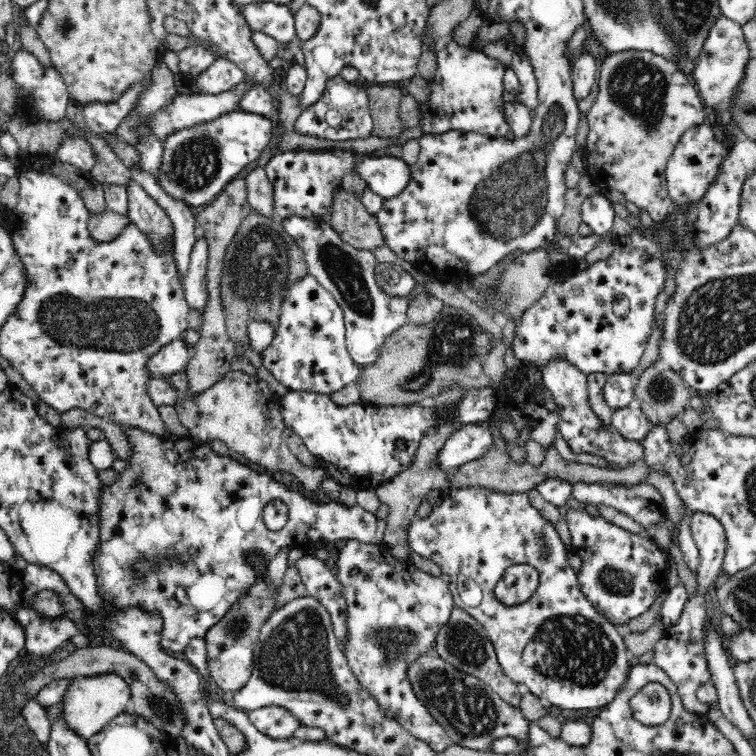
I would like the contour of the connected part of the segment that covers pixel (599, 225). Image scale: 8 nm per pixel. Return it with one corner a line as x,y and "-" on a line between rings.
600,191
588,198
585,198
581,207
582,223
590,226
592,235
600,237
611,233
615,218
612,203

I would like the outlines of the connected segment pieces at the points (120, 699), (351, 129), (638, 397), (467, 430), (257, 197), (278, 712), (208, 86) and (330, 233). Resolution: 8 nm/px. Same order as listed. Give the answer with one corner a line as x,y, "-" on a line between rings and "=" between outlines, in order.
117,670
80,676
72,681
64,696
66,720
69,726
73,726
82,736
88,738
90,734
98,732
110,718
122,712
129,698
131,698
129,684
=
338,75
336,79
330,79
325,88
323,96
316,103
308,104
296,116
294,132
302,136
316,136
331,141
369,138
373,120
369,109
368,93
364,87
357,87
353,82
=
650,365
635,381
635,403
641,407
646,419
652,423
667,424
672,417
682,414
684,406
689,405
689,393
684,385
685,381
674,370
660,370
660,368
=
462,423
452,431
440,449
439,461
446,471
455,471
460,465
480,458
491,447
492,433
485,423
=
254,166
243,180
251,209
273,216
272,189
263,166
=
275,704
248,710
246,715
258,730
276,740
294,737
298,728
304,725
289,708
=
217,58
210,68
195,80
210,95
222,94
246,82
244,71
223,58
=
288,218
283,222
283,227
302,249
308,271
315,276
317,282
320,282
333,295
340,305
345,324
344,342
348,354
360,368
374,366
378,358
381,357
386,338
407,323
406,308
408,308
408,303
406,299
400,296
390,296
388,292
384,292
380,288
380,284
376,284
374,274
376,274
378,262
373,250
346,242
326,220
311,222
302,218

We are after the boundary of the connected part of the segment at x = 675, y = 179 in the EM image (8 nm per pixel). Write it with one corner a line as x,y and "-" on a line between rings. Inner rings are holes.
704,121
690,124
680,134
680,139
675,144
671,158
667,162
665,178
671,198
674,198
676,203
688,203
693,198
702,196
714,180
719,162
722,161
728,150
726,144
718,140
716,132
712,132
712,128
708,124
704,124

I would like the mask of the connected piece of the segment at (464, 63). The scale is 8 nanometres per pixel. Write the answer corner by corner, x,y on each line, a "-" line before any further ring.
449,39
439,45
437,59
438,68
430,82
433,99
428,106
419,104
423,132
446,132
454,129
505,138
511,126
505,113
508,102
502,97
505,89
504,64
486,55
483,50
478,51

